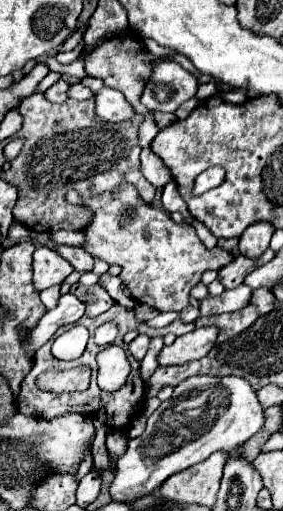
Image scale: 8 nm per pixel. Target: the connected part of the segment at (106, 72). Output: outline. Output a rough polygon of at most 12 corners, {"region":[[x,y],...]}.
{"region":[[126,29],[84,59],[90,77],[124,93],[140,123],[140,145],[158,129],[142,91],[158,59]]}

